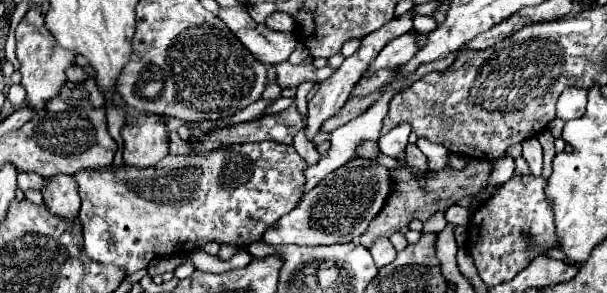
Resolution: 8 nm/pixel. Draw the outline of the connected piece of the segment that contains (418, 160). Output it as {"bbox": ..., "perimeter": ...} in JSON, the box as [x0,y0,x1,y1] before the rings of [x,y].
{"bbox":[404,144,426,172],"perimeter":[[[408,144],[408,148],[406,148],[406,160],[404,160],[404,164],[410,164],[410,166],[414,166],[414,168],[418,168],[420,172],[426,172],[426,156],[418,150],[416,144]]]}

